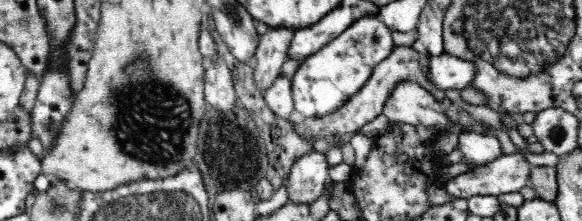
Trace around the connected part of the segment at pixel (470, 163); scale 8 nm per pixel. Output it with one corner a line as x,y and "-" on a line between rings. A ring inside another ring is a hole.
476,133
459,135
456,146
461,163
470,171
475,168
492,164
503,155
499,140
493,136
481,136

